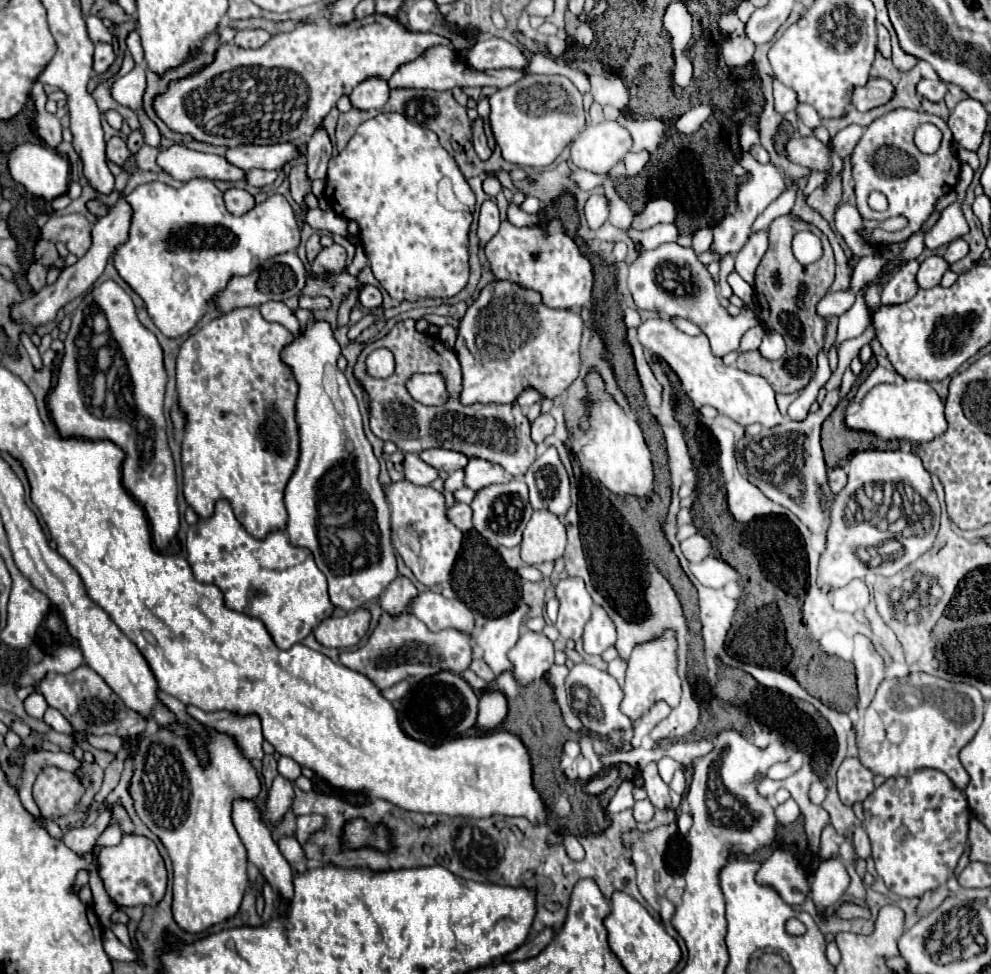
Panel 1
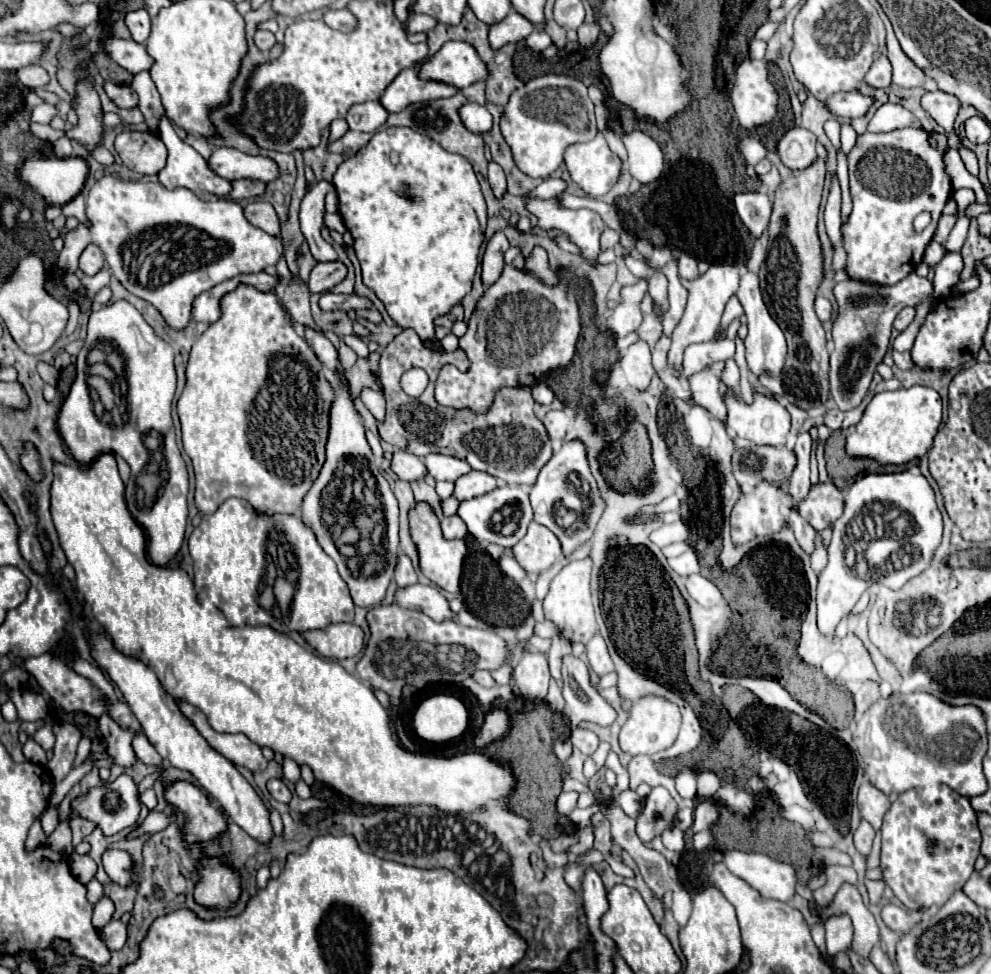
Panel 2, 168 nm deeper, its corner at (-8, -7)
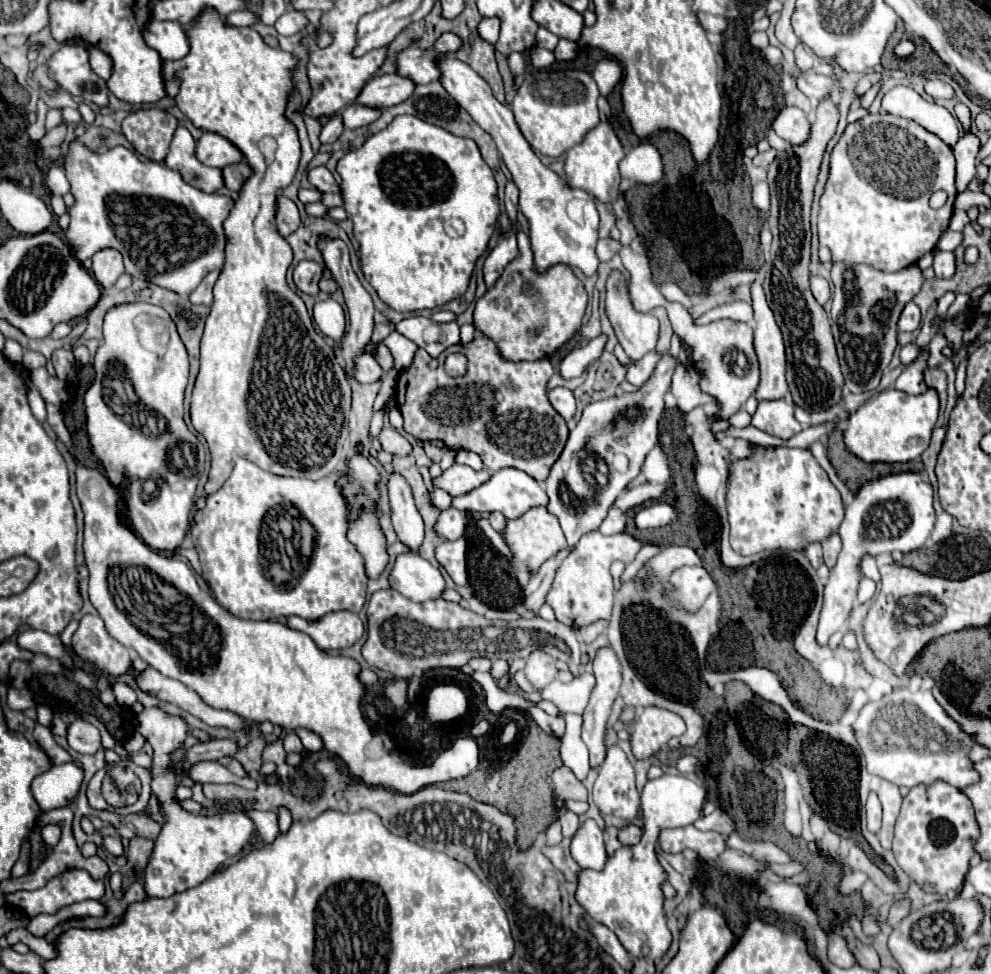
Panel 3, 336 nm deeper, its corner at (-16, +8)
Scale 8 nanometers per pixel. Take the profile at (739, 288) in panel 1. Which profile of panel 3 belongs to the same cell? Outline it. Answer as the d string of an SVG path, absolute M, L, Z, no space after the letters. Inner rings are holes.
M784 399L760 401L756 413L752 415L752 425L782 439L790 439L802 431L802 425L794 417L794 405L786 403Z

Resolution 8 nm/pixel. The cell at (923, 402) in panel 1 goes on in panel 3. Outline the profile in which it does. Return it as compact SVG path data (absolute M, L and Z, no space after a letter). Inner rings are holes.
M892 387L884 389L848 417L848 427L844 429L844 443L848 451L864 459L866 463L904 463L918 459L922 451L930 445L930 435L936 425L938 411L940 399L934 387L928 387L928 391L920 395L910 395Z

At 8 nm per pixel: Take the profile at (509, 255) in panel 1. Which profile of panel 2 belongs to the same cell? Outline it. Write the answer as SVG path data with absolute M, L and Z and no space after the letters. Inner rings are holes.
M534 248L534 252L528 256L528 260L526 260L526 266L524 266L530 274L536 274L544 284L548 284L548 286L554 286L554 284L558 284L558 280L556 280L556 276L554 276L554 272L550 270L550 266L548 266L548 258L546 258L546 252L542 250L542 248Z

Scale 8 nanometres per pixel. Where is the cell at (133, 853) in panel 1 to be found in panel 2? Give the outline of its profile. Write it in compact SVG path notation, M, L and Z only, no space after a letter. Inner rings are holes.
M106 850L102 854L102 866L112 882L126 886L132 882L132 860L124 850Z

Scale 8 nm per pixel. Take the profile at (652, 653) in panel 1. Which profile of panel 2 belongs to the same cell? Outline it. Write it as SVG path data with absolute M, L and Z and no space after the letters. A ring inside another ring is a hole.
M646 696L632 704L632 712L620 732L620 748L622 748L622 752L626 752L630 756L656 754L656 752L670 748L676 742L678 730L680 730L678 706L674 706L672 702L658 698L658 696Z

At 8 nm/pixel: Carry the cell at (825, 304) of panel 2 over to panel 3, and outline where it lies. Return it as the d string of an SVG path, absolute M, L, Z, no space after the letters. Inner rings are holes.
M812 277L810 285L812 285L812 295L816 297L816 301L824 305L830 299L830 283L824 277Z

